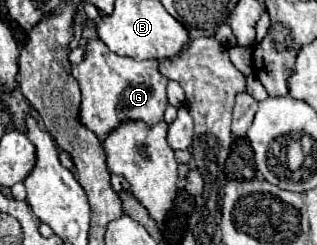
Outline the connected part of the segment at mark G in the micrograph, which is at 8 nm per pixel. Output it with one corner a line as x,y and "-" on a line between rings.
90,38
86,42
86,56
78,66
72,66
72,74
82,92
78,120
100,140
106,140
112,130
128,120
142,120
146,126
156,126
164,120
168,78
160,74
158,60
138,62
124,58
110,52
100,38

